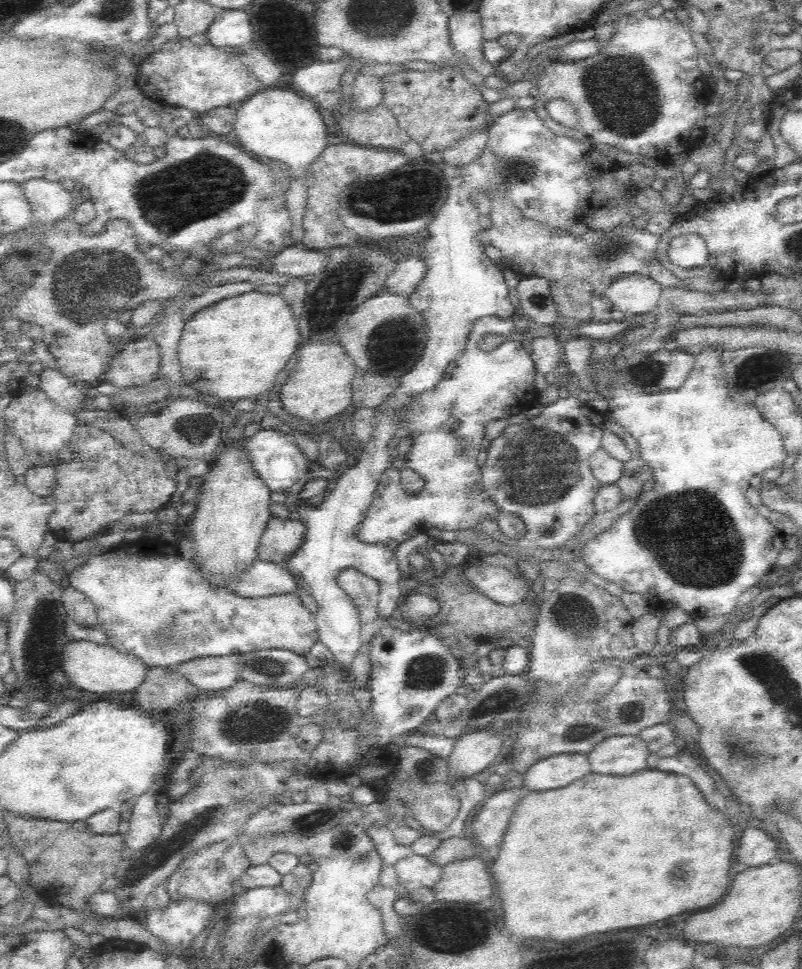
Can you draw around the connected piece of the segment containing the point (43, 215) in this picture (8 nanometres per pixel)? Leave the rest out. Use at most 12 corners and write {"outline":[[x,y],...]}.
{"outline":[[38,177],[20,185],[32,222],[70,218],[76,193]]}

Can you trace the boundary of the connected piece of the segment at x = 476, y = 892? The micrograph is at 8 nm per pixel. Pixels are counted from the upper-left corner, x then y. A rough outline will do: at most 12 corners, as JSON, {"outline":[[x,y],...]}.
{"outline":[[454,860],[434,884],[444,902],[480,902],[492,894],[482,860]]}

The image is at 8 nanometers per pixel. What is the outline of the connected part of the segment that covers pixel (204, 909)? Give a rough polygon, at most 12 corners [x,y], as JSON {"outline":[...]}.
{"outline":[[190,898],[147,910],[145,925],[182,950],[206,928],[210,904]]}

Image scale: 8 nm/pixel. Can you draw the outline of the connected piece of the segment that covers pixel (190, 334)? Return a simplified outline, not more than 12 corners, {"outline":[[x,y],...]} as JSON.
{"outline":[[280,295],[185,322],[184,383],[228,404],[275,386],[303,342]]}

